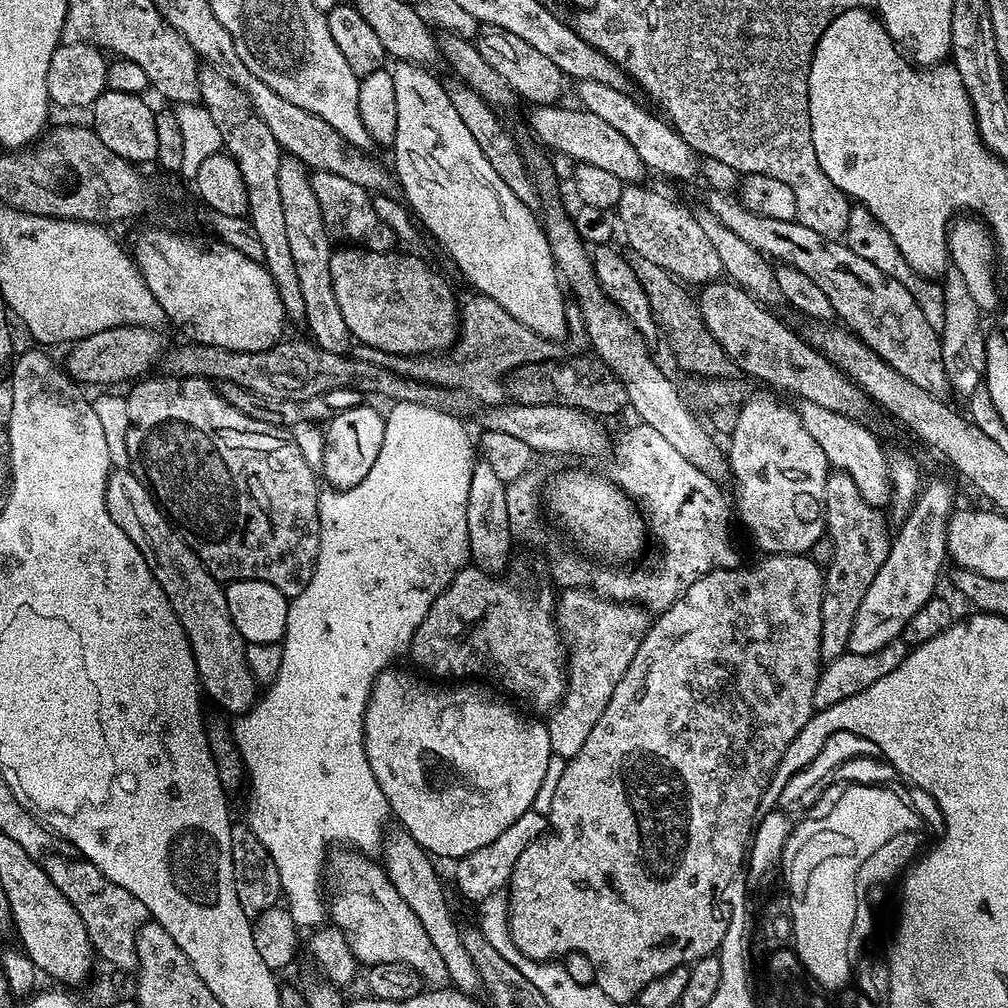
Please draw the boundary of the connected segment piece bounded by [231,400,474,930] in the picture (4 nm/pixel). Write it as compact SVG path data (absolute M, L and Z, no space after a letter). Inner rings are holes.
M401 400L395 401L391 405L392 408L389 412L386 412L384 416L384 433L382 434L382 450L378 450L378 459L374 461L374 466L370 466L370 474L366 474L366 478L362 478L362 482L358 482L358 486L353 488L335 489L331 486L325 487L320 494L320 501L318 502L318 510L320 511L320 549L318 550L318 558L316 559L316 565L314 566L314 574L310 578L310 582L306 586L306 590L302 590L302 594L291 597L288 605L288 617L286 618L286 630L284 631L284 638L282 641L282 648L280 644L248 644L245 647L244 653L246 654L246 662L248 668L252 672L257 682L261 685L268 684L272 680L272 685L268 689L263 689L262 695L257 699L256 703L246 712L241 712L235 717L236 724L231 725L232 737L236 740L236 745L240 751L240 756L244 760L244 770L246 773L246 793L248 792L248 819L246 819L246 825L253 832L254 837L258 838L262 842L262 846L269 851L270 858L273 859L274 865L278 868L278 876L281 879L282 900L286 905L290 918L294 918L297 929L307 930L315 929L317 926L323 925L326 920L326 896L320 893L320 883L325 883L326 880L326 861L330 856L330 847L328 844L332 844L335 840L341 840L341 845L351 846L353 849L359 850L364 854L372 854L372 851L381 847L382 841L385 839L386 833L384 833L384 823L390 820L390 809L386 802L386 794L382 794L382 786L378 786L378 778L374 778L374 770L370 770L370 762L366 758L366 746L364 745L364 711L368 705L368 699L372 693L372 684L380 677L381 672L385 671L389 666L397 663L396 659L400 655L407 653L412 646L412 639L414 634L418 630L418 626L422 622L422 618L430 610L430 606L438 598L438 594L442 594L442 590L446 590L446 586L450 586L452 579L459 574L461 568L465 567L469 563L470 557L468 555L468 531L466 530L466 498L470 494L470 474L472 473L472 466L474 463L474 440L468 437L468 432L464 429L465 421L459 416L451 416L446 414L442 410L430 410L430 406L418 406L414 402L402 402Z

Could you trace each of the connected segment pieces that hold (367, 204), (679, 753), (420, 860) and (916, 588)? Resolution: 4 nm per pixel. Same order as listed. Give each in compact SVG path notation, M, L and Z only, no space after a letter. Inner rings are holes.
M312 172L311 178L314 198L318 198L318 206L322 210L322 222L328 227L329 237L333 241L344 240L340 242L367 248L369 252L391 252L397 247L394 232L378 218L372 205L373 197L364 185L349 182L347 178L329 172Z
M775 554L765 555L764 560L757 562L753 568L737 566L734 568L716 568L710 574L698 578L690 590L686 590L677 600L671 601L668 608L660 617L653 619L648 626L648 632L642 638L642 646L638 646L638 654L634 654L634 662L626 666L626 674L622 674L622 682L614 686L614 694L610 694L610 702L606 702L606 710L602 710L602 718L594 722L594 730L590 730L590 735L586 742L582 742L582 750L565 763L562 770L562 778L558 778L558 787L554 790L554 803L550 806L550 814L547 816L547 831L544 835L537 837L526 846L526 850L519 855L514 864L511 880L506 885L506 895L508 898L508 929L512 935L512 941L520 948L520 952L531 960L543 960L545 962L555 961L557 958L564 958L569 952L581 952L590 960L593 967L593 978L597 988L602 990L614 1002L622 1006L627 1005L627 1000L635 1001L643 987L648 982L653 982L654 978L666 974L667 971L682 965L691 965L703 956L711 956L720 947L723 935L727 930L728 917L726 915L726 895L727 886L734 878L735 872L742 868L746 860L746 849L749 847L753 837L753 831L757 825L756 812L765 803L764 791L769 791L772 776L776 773L776 767L782 762L790 742L798 738L798 734L806 726L806 722L814 715L814 686L818 686L822 661L820 658L820 639L822 638L822 598L824 597L824 572L814 563L811 555L801 554L798 556L777 556Z
M399 835L393 840L388 838L383 841L384 860L382 859L382 867L384 871L387 872L394 890L398 890L398 894L402 894L406 906L410 906L410 910L414 910L418 922L422 922L422 930L426 930L430 942L434 942L442 962L446 962L451 987L455 988L457 992L479 993L482 985L478 969L474 966L473 960L470 959L466 946L462 946L461 925L456 925L456 920L452 917L452 908L448 905L448 896L444 893L444 884L440 881L435 866L431 864L433 861L430 859L429 853L420 848L412 836Z
M934 480L923 485L910 515L891 537L886 561L875 574L870 589L862 598L853 629L847 639L848 651L870 654L888 645L890 641L899 639L910 618L928 600L933 599L940 568L948 556L945 531L948 528L948 518L955 507L953 504L954 494L948 483Z

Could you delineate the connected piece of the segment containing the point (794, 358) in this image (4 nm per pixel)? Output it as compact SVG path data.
M713 282L710 284L705 284L703 287L699 289L700 296L698 294L698 305L700 307L700 314L702 318L702 322L705 323L706 329L709 330L710 334L714 336L718 345L722 346L722 350L726 352L726 354L736 363L742 370L744 374L749 376L752 375L754 379L761 380L764 384L769 384L772 388L781 388L784 392L789 392L792 396L800 396L799 399L801 401L809 400L810 402L814 402L814 406L822 406L824 410L834 410L834 414L842 414L846 418L850 418L851 420L859 420L863 421L864 411L867 410L868 406L870 408L870 400L868 396L865 395L865 392L860 387L857 387L851 380L848 379L844 373L840 372L839 369L835 367L825 358L825 356L821 355L820 352L816 351L815 348L812 347L811 344L808 343L807 339L803 335L799 336L798 333L795 332L794 329L790 328L788 325L783 324L782 321L779 320L778 317L775 316L775 311L769 310L765 305L761 304L760 301L753 298L746 290L742 290L738 287L737 284L733 284L731 282Z

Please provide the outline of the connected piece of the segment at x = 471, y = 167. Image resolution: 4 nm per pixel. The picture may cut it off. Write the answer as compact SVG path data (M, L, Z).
M397 63L391 69L394 78L394 103L398 105L398 130L394 134L394 142L390 145L390 152L396 159L396 168L394 167L394 176L398 181L398 188L404 191L403 199L406 201L407 207L412 215L418 221L419 227L425 233L427 231L438 243L444 247L444 252L450 259L456 263L456 268L476 287L475 291L482 296L488 296L494 302L498 302L507 314L513 315L518 322L524 327L528 327L536 335L551 342L559 342L569 335L567 314L568 308L564 304L565 289L562 287L561 277L556 271L556 263L552 257L550 250L550 242L545 225L542 223L541 217L536 217L532 213L533 209L522 202L522 198L518 198L518 194L514 194L514 190L510 190L510 186L506 186L506 182L502 182L502 178L498 178L498 174L494 170L494 166L490 166L490 162L486 162L486 154L482 154L482 149L478 147L478 142L474 142L474 137L470 134L470 129L462 123L462 117L459 116L458 110L454 110L450 98L446 94L443 83L438 79L435 80L431 76L431 71L419 64Z

